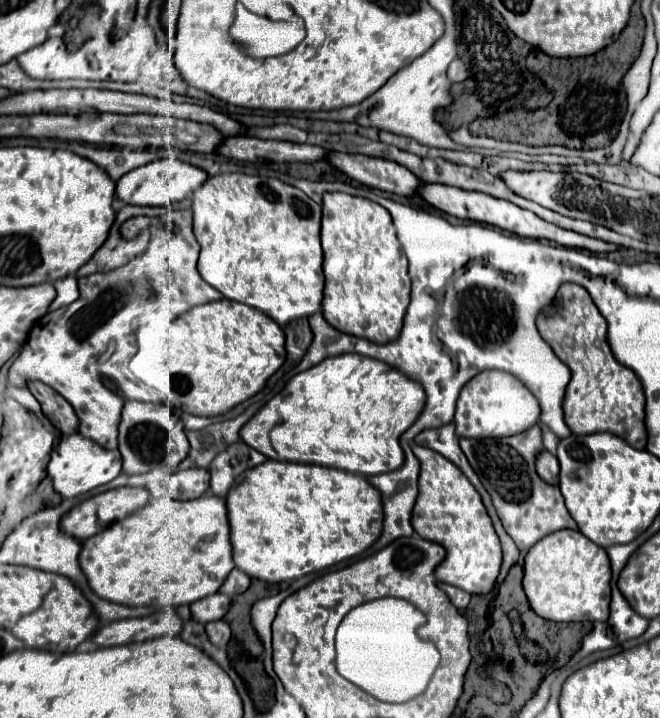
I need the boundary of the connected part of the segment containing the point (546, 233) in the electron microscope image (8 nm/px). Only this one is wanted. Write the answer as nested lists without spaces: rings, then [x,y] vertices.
[[[425,184],[421,188],[421,198],[425,198],[431,206],[451,214],[451,216],[457,216],[457,218],[467,218],[467,220],[475,220],[475,222],[485,222],[485,224],[493,224],[497,228],[503,228],[503,230],[509,230],[513,234],[519,234],[523,238],[537,238],[537,240],[553,240],[561,246],[569,246],[569,248],[585,248],[589,252],[613,252],[617,250],[615,244],[607,244],[607,242],[601,242],[601,240],[595,240],[595,238],[589,238],[589,236],[583,236],[583,234],[577,234],[573,230],[565,230],[565,228],[559,228],[551,222],[545,222],[541,220],[539,216],[535,216],[533,212],[529,210],[523,210],[507,200],[499,200],[499,198],[493,198],[489,194],[481,194],[481,192],[467,192],[467,190],[461,190],[461,188],[453,188],[453,186],[443,186],[443,184]]]

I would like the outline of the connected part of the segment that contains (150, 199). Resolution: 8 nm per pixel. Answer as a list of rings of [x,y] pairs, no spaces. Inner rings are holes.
[[[167,156],[155,162],[149,162],[141,168],[135,168],[133,172],[127,172],[119,182],[117,182],[117,198],[135,204],[135,206],[169,206],[185,200],[195,188],[199,188],[207,180],[207,172],[191,166],[187,162],[181,162],[175,156]]]

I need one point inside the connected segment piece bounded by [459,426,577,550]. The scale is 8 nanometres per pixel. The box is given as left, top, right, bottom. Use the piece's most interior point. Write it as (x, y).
(529, 508)

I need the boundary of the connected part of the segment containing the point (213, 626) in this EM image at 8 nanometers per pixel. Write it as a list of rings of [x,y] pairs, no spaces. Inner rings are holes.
[[[215,620],[215,622],[209,622],[207,624],[207,634],[209,634],[209,640],[215,644],[215,646],[227,646],[229,638],[231,638],[231,630],[229,630],[229,624],[225,620]]]

